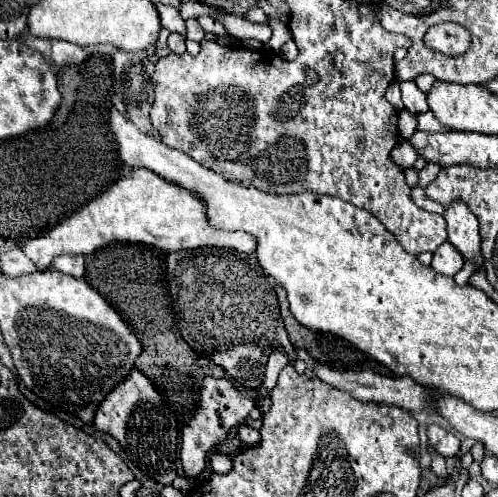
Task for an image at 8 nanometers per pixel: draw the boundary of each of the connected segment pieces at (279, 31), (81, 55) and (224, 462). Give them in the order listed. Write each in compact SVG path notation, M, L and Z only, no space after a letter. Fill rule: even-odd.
M268 18L268 26L272 28L272 38L270 38L268 46L270 46L274 52L278 52L280 46L282 46L288 38L292 38L292 34L290 34L288 26L286 26L284 22L276 20L276 18Z
M52 40L52 60L56 66L80 64L84 58L86 58L86 52L80 46L64 40Z
M214 453L210 458L211 468L214 473L225 474L228 473L232 467L233 463L228 455Z

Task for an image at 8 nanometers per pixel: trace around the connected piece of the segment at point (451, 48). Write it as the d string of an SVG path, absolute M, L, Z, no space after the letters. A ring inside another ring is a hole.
M446 22L446 24L432 26L432 28L428 30L426 42L428 42L430 48L440 50L442 54L456 56L456 54L462 54L462 52L468 50L470 34L468 34L460 24Z

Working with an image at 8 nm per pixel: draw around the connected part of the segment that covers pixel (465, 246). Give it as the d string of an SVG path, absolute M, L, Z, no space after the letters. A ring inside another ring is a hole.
M450 204L444 218L448 224L448 242L462 252L464 260L476 260L476 266L482 268L478 220L470 208L466 208L466 204Z

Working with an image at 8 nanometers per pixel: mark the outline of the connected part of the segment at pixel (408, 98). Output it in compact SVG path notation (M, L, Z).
M400 82L400 90L402 90L402 102L404 108L412 114L420 114L428 110L428 102L426 102L426 94L422 90L418 90L418 86L414 82Z

